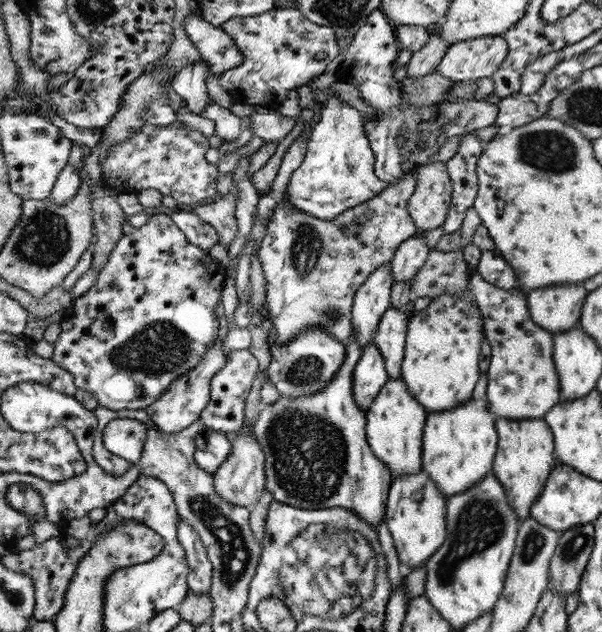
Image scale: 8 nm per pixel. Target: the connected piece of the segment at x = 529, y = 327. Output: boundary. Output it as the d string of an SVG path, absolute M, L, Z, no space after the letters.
M469 268L468 287L485 317L486 339L491 346L491 365L487 369L489 411L503 419L535 419L545 417L557 404L559 380L553 365L553 335L533 321L527 294L513 289L501 289Z

